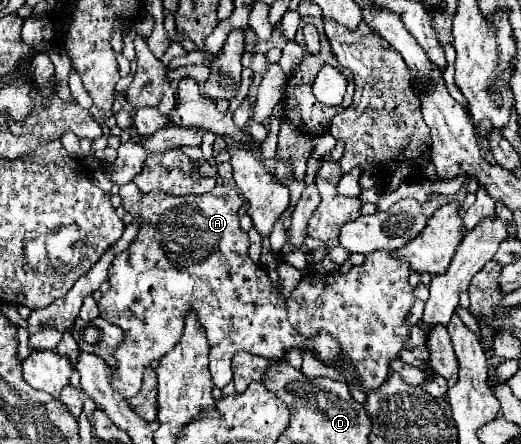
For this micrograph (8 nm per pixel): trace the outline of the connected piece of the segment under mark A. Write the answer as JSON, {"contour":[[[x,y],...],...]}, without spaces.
{"contour":[[[127,183],[119,189],[119,195],[125,209],[131,215],[139,215],[141,229],[129,249],[113,259],[113,267],[109,269],[111,289],[99,299],[97,305],[99,315],[105,321],[121,327],[127,333],[125,341],[115,351],[115,357],[119,361],[117,383],[113,379],[113,389],[117,389],[125,399],[131,399],[139,393],[143,373],[151,365],[151,361],[161,359],[181,341],[183,321],[191,311],[197,313],[201,325],[207,331],[207,339],[211,345],[211,381],[219,389],[229,383],[231,359],[239,351],[269,357],[273,361],[285,359],[289,347],[307,347],[325,363],[339,355],[339,343],[331,335],[321,333],[317,335],[317,339],[305,339],[287,321],[285,297],[273,287],[267,271],[253,263],[249,257],[249,235],[239,227],[239,207],[243,205],[243,195],[237,193],[237,189],[219,183],[213,191],[203,195],[173,197],[163,191],[141,193],[135,183]]]}

